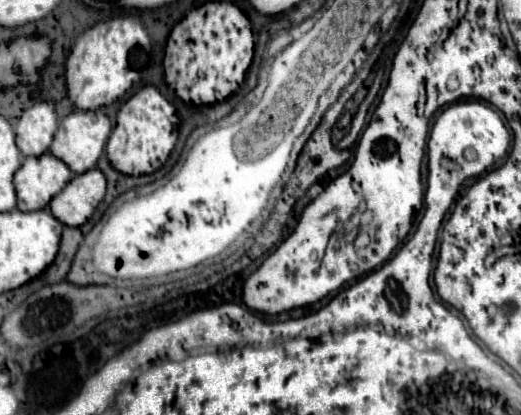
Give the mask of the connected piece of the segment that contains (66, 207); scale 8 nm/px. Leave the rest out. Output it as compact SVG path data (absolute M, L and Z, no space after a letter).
M91 169L71 179L67 187L59 195L55 195L55 199L51 199L49 209L61 223L69 227L79 227L95 211L93 197L99 197L101 201L103 195L105 195L105 177L99 169Z

